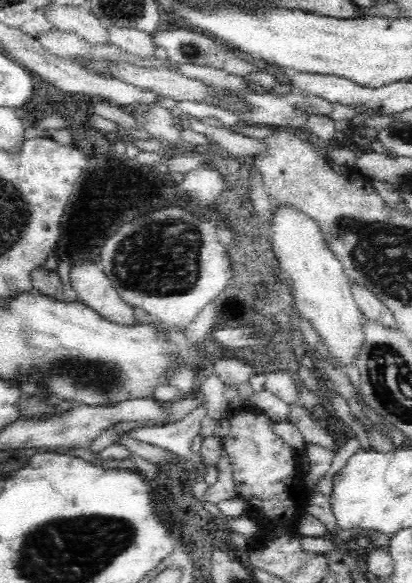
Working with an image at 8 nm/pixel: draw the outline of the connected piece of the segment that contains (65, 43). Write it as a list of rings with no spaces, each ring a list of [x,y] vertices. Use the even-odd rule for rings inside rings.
[[[57,29],[56,31],[50,31],[49,34],[40,35],[40,37],[38,37],[37,39],[38,39],[38,41],[40,41],[40,43],[42,43],[43,48],[46,51],[48,51],[48,53],[50,53],[52,55],[57,55],[60,58],[63,58],[64,56],[69,56],[70,54],[92,54],[92,56],[110,56],[110,57],[113,57],[113,59],[116,59],[116,56],[122,56],[123,59],[125,59],[125,61],[128,61],[128,63],[136,63],[136,65],[140,65],[140,67],[166,67],[166,69],[170,69],[170,65],[172,65],[172,63],[175,63],[175,62],[172,62],[172,61],[171,61],[171,64],[169,64],[168,62],[162,62],[158,58],[154,59],[154,61],[150,61],[150,63],[142,63],[142,61],[138,61],[138,59],[130,58],[129,55],[126,55],[125,53],[122,53],[121,51],[119,51],[119,48],[116,48],[115,46],[106,45],[106,47],[90,47],[90,45],[88,45],[88,43],[86,43],[86,41],[84,41],[84,39],[82,39],[82,37],[80,37],[76,32],[62,32],[62,31]]]

